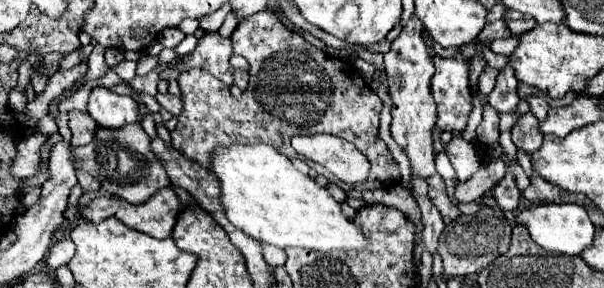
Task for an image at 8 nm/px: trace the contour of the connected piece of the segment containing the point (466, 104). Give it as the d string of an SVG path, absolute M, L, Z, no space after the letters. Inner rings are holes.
M472 45L462 47L462 55L444 59L434 55L436 73L432 77L432 95L438 105L438 127L448 131L464 131L472 111L472 95L468 83L466 59L472 57Z

